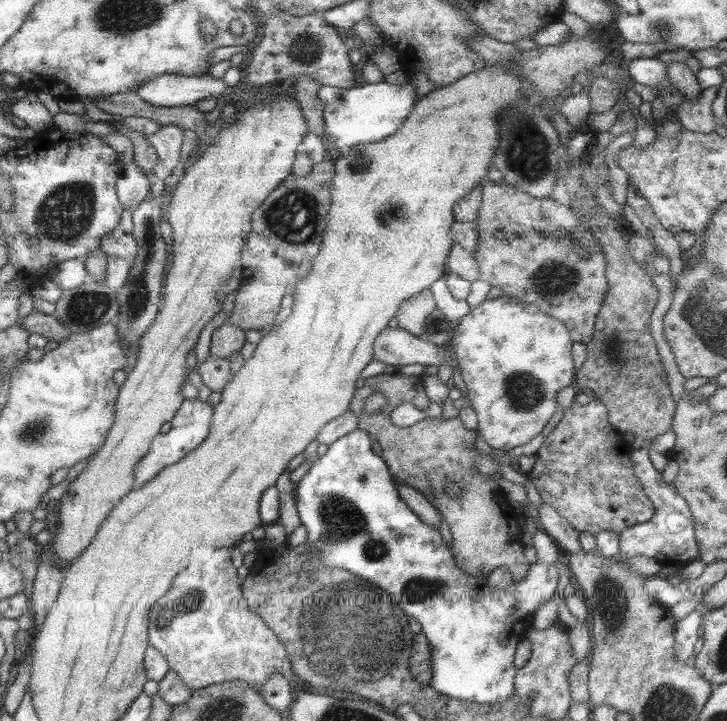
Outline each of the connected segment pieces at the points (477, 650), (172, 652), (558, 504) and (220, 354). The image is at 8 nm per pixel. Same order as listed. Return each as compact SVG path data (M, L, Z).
M357 429L351 430L351 432L344 434L341 438L335 439L328 445L325 453L321 456L317 456L307 472L296 482L294 505L300 524L305 528L307 534L307 540L305 544L303 544L304 548L306 548L304 551L304 560L302 561L304 572L310 574L310 572L314 572L314 570L324 570L324 568L345 570L354 576L359 576L359 578L371 582L373 587L387 593L387 595L391 597L391 601L408 616L407 628L411 634L415 635L420 632L425 636L429 647L431 647L432 678L429 686L436 692L448 696L449 698L456 698L457 700L465 702L475 702L475 704L491 704L505 701L505 699L517 695L519 703L527 704L527 697L524 694L515 694L513 689L514 675L516 672L513 666L513 654L517 643L525 639L527 628L532 627L532 619L534 618L536 609L540 606L547 606L552 600L551 595L556 590L558 581L556 562L558 562L557 557L563 552L562 549L554 544L555 541L547 535L542 528L538 527L533 538L530 540L533 550L535 550L535 562L529 564L527 571L524 572L524 576L520 580L513 582L511 586L507 586L507 588L503 588L503 590L497 590L495 586L487 586L486 578L464 574L454 564L450 549L443 543L443 540L441 540L439 531L431 526L427 526L427 523L421 522L419 517L399 498L397 488L395 488L395 483L389 474L385 461L371 451L371 440L371 437L369 437L366 432Z
M239 541L233 547L212 548L200 546L189 557L185 566L171 582L167 593L159 597L148 613L147 640L163 658L170 670L187 686L190 691L203 689L210 685L239 680L259 693L272 675L280 675L289 685L303 686L296 679L284 646L266 626L263 620L247 609L241 596L242 589L237 580L236 569L231 563L231 551L238 548L241 555L255 551L256 541Z
M591 398L585 405L573 402L563 411L562 418L553 430L543 437L541 446L534 453L535 462L527 473L528 479L539 493L541 502L551 506L579 534L594 535L601 530L619 534L630 526L647 522L653 514L653 505L633 474L629 460L632 449L630 443L608 422L607 411L601 401Z
M227 314L222 324L212 331L210 338L209 356L218 359L227 359L237 353L246 342L244 331L233 326Z

